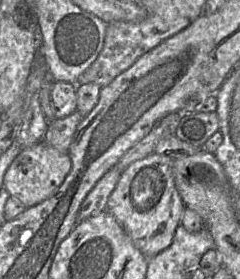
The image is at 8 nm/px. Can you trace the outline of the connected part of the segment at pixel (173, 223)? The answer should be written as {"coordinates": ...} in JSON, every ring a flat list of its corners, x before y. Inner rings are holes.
{"coordinates":[[154,152,131,163,122,171,107,201,107,211,116,218,134,245,148,258,171,245,185,208,175,186,171,161,171,158]]}

